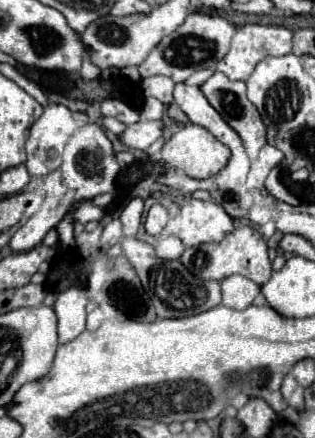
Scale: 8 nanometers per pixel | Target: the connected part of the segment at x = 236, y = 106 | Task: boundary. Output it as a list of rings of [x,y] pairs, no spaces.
[[[215,73],[201,89],[209,103],[237,131],[249,157],[255,157],[267,143],[267,127],[263,125],[255,105],[245,97],[245,83],[231,81],[223,73]]]

